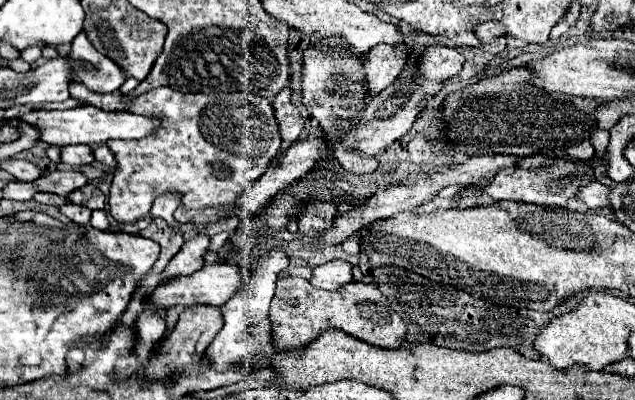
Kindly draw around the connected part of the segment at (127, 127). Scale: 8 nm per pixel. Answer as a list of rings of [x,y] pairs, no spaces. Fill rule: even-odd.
[[[76,107],[68,111],[30,111],[22,115],[24,121],[38,125],[40,139],[50,145],[76,145],[76,143],[106,143],[108,139],[140,139],[150,135],[156,127],[160,127],[160,117],[144,117],[132,111],[104,111],[98,107]]]

